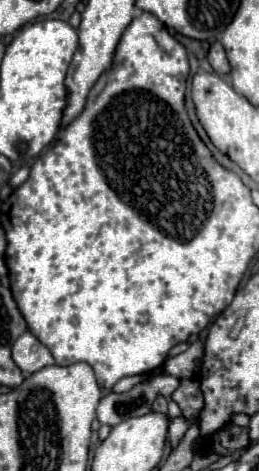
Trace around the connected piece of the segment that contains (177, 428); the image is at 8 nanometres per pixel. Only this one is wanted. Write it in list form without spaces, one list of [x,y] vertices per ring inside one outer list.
[[[184,418],[170,420],[170,432],[168,432],[168,440],[170,440],[170,444],[172,444],[174,448],[176,448],[176,446],[178,446],[178,442],[182,440],[184,432],[188,430],[188,426],[190,426],[190,422],[188,422],[188,420],[184,420]]]

